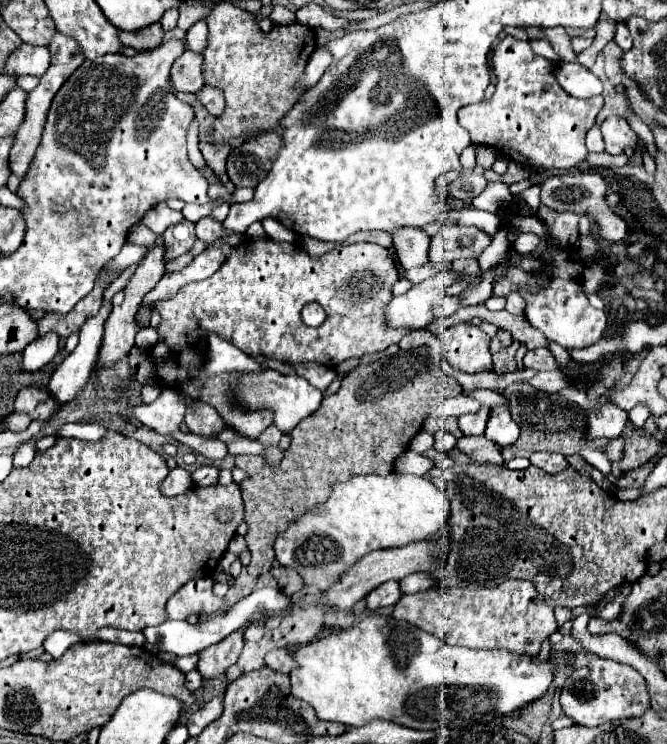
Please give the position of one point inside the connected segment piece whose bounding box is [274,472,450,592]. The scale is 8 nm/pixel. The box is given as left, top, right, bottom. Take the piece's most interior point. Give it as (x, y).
(367, 513)

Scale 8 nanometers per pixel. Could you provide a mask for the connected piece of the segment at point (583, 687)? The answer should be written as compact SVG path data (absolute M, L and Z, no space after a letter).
M592 658L590 664L572 672L562 684L562 708L564 714L576 724L598 726L620 718L642 716L650 708L650 698L646 692L646 682L640 678L640 674L636 674L636 670L630 670L630 666L618 664L614 660Z

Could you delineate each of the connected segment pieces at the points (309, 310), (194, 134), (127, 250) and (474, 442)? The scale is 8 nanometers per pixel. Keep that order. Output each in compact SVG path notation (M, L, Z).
M318 303L306 304L302 308L302 320L306 326L318 327L324 322L324 318L326 318L326 314Z
M192 122L188 128L188 158L198 170L206 166L206 162L198 150L198 124L196 122Z
M126 242L124 248L122 248L122 252L120 252L120 256L116 256L112 264L108 264L110 266L110 278L108 280L110 282L116 280L122 270L126 270L132 264L138 264L144 254L146 254L146 246L138 246L138 244Z
M464 436L456 442L456 450L464 452L466 456L470 456L480 464L498 464L498 466L504 464L500 448L492 446L492 442L488 442L484 436Z

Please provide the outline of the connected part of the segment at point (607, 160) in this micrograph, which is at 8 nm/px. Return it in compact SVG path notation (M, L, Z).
M602 152L602 154L588 154L588 158L590 158L590 164L592 164L594 168L624 166L626 160L628 160L624 154L620 154L620 156L610 156L610 154L606 154L606 152Z

